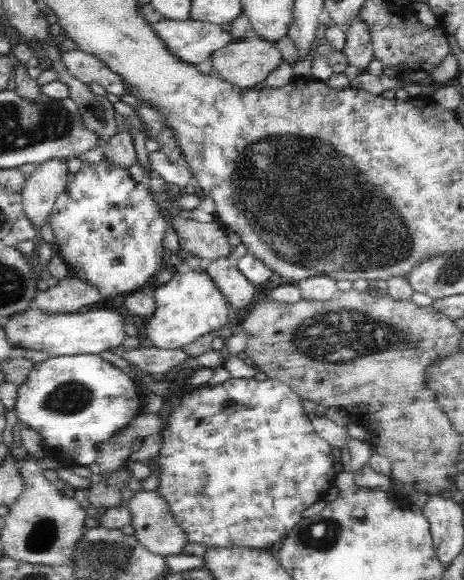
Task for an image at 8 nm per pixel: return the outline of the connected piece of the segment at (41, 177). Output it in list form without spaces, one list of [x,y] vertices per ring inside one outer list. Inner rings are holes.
[[[50,157],[49,160],[42,161],[36,166],[36,170],[27,178],[25,186],[21,190],[22,193],[22,209],[24,214],[37,230],[37,238],[41,226],[50,218],[50,213],[60,192],[65,190],[65,186],[69,180],[67,165],[65,164],[67,157]]]

